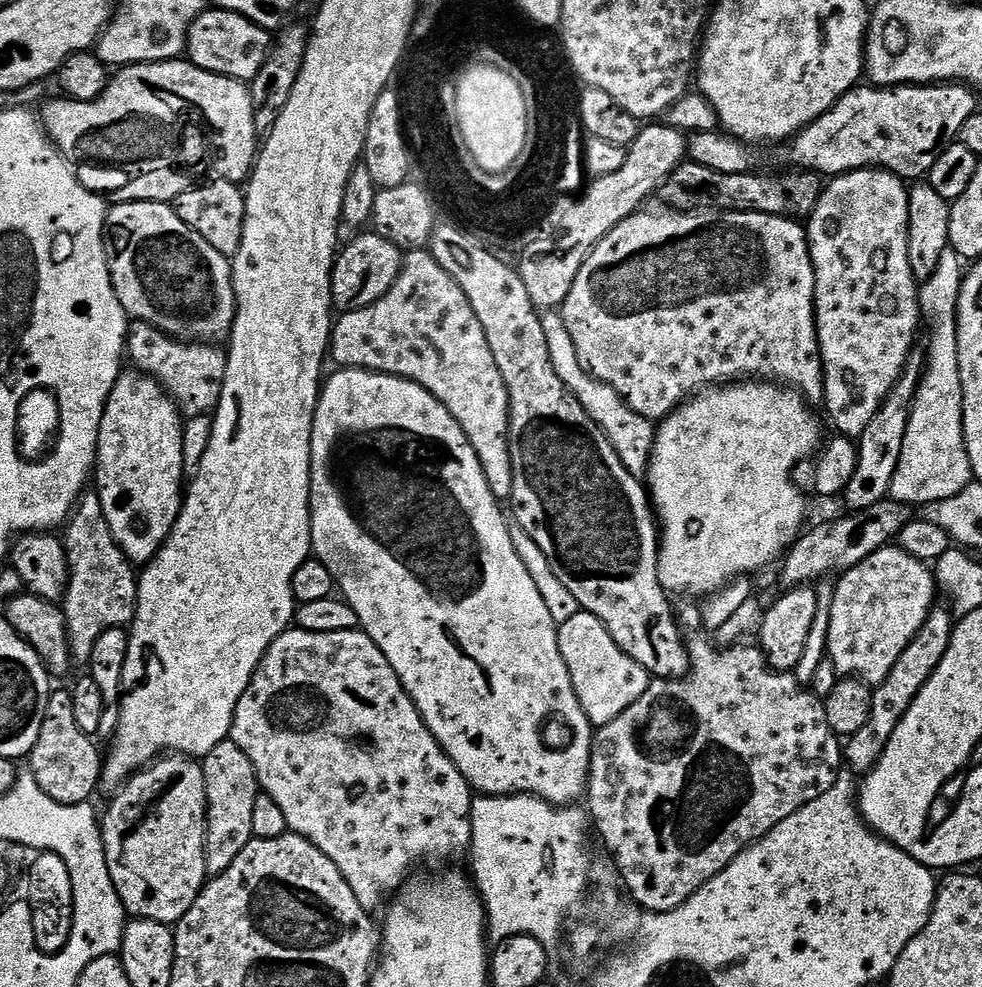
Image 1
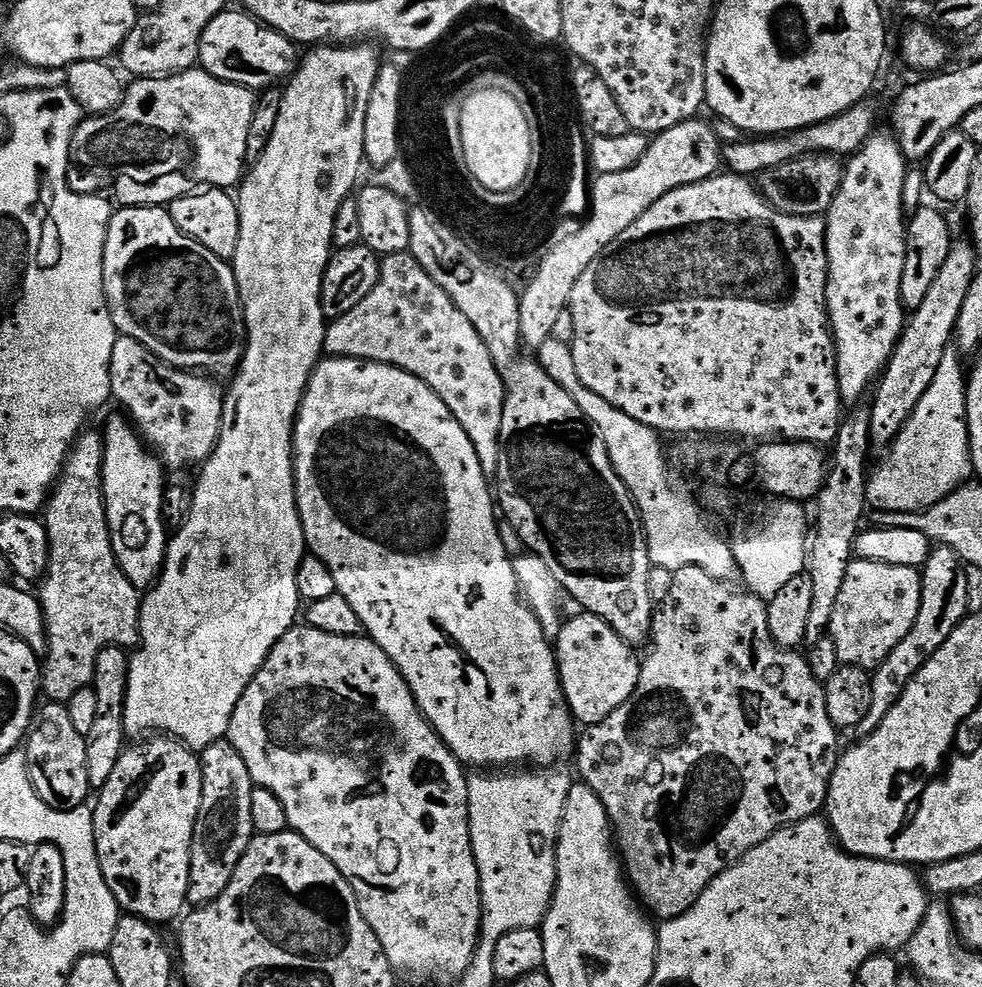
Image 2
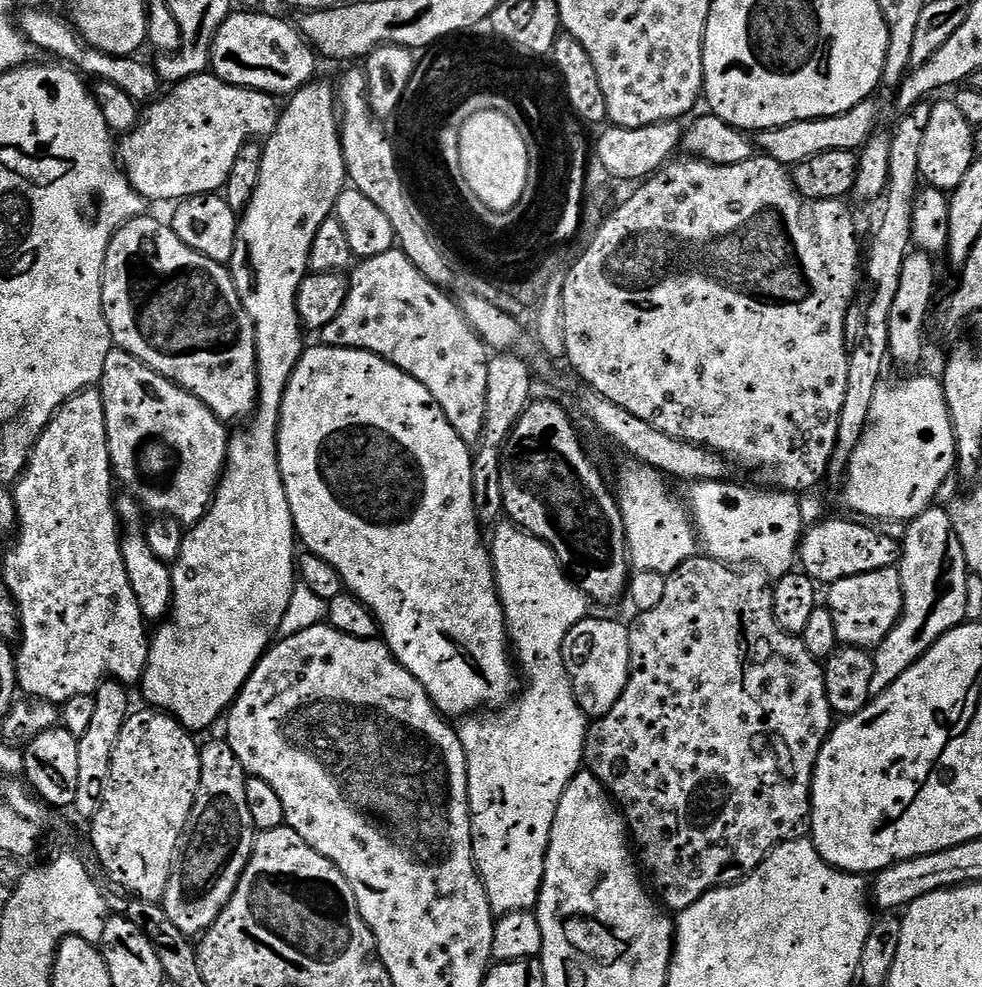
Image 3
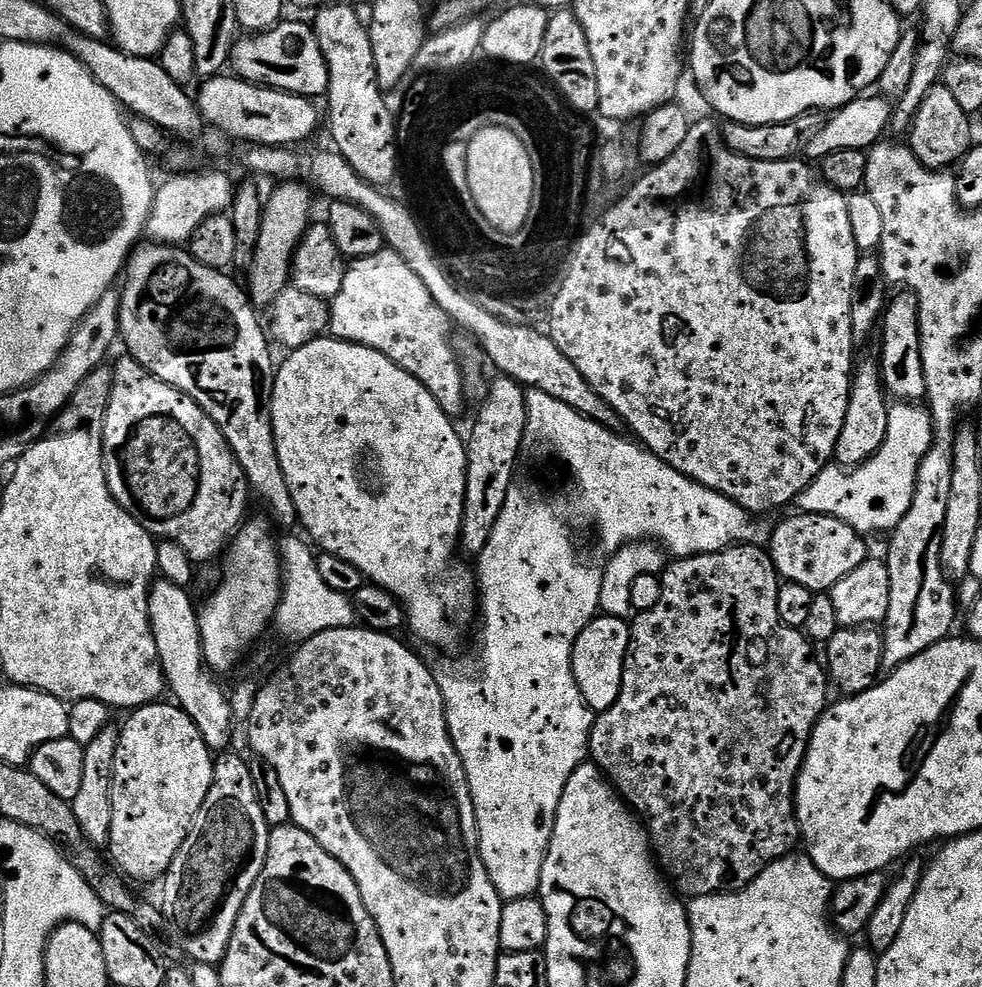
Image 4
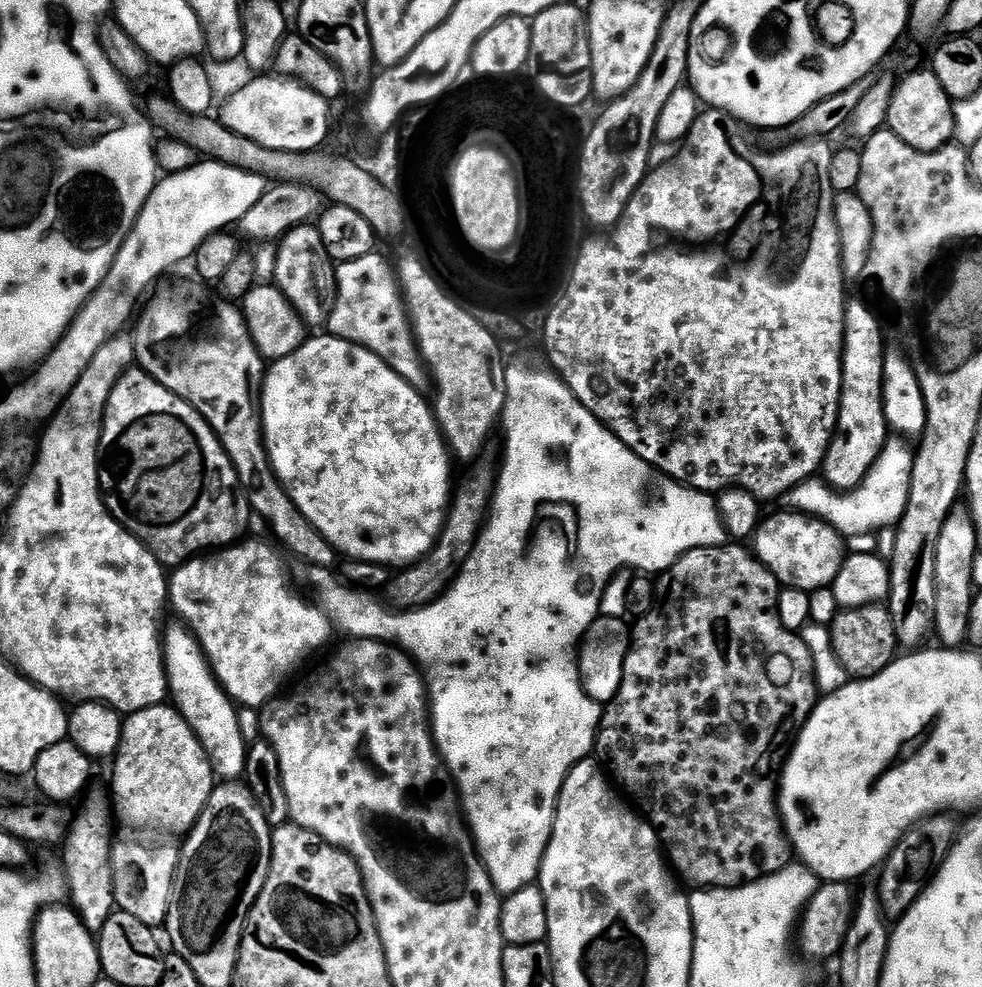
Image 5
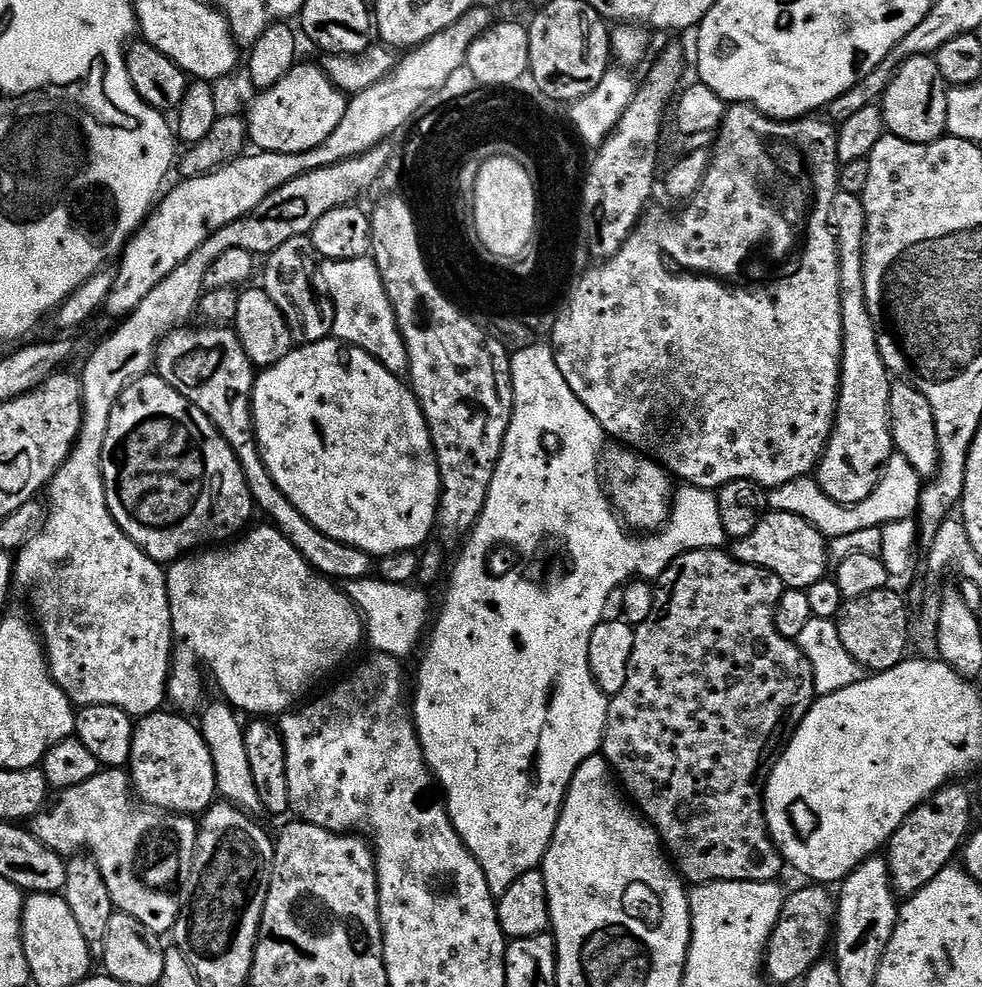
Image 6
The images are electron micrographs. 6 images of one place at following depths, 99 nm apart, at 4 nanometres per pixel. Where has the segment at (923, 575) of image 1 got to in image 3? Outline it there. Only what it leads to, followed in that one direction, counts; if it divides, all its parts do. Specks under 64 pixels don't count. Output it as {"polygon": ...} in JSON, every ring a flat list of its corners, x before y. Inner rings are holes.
{"polygon":[[899,567,874,570,854,578,842,578,827,589,826,607,834,614,841,645,849,648,875,649,900,620,904,595]]}

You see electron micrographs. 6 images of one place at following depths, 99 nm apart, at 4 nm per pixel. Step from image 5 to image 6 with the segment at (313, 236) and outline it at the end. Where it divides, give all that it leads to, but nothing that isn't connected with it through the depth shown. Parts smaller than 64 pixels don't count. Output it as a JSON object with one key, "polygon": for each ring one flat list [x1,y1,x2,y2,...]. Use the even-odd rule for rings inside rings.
{"polygon":[[307,235,290,238,289,242,284,242,278,250,269,253,267,260,262,281,260,281,267,296,287,316,292,314,292,307,296,308,299,313,298,318,302,322,303,339,307,343,316,343,319,340,327,339,331,335,332,324,325,318,325,315,323,318,314,300,311,274,316,255,311,237]]}

